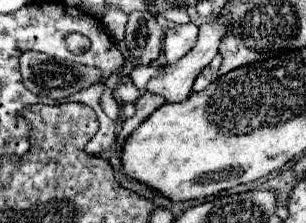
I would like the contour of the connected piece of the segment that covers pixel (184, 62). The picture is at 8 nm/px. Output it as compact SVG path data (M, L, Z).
M215 17L211 23L201 25L201 27L199 27L199 39L197 39L195 49L193 49L191 53L187 53L185 57L181 57L177 63L165 65L155 77L151 77L149 83L147 83L147 91L149 91L149 93L155 93L155 95L161 95L167 103L185 101L185 99L191 95L195 77L197 77L197 75L211 63L211 59L217 55L217 47L219 47L219 43L221 43L221 37L225 35L225 25L227 25L227 19L225 19L225 17Z

